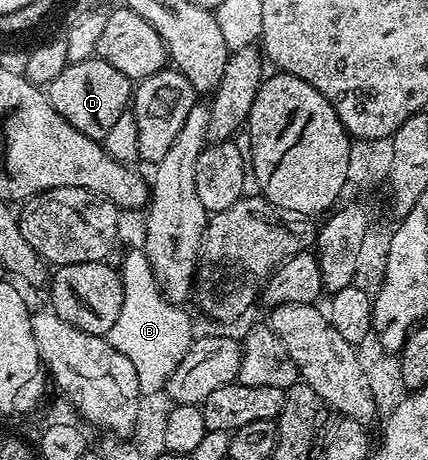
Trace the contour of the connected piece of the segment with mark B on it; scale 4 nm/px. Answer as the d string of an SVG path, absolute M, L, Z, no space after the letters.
M128 250L124 254L124 265L118 268L124 283L122 311L106 339L130 358L143 395L163 393L170 374L174 374L182 358L186 358L186 350L190 350L192 345L192 320L183 312L185 309L181 305L165 300L143 250Z

